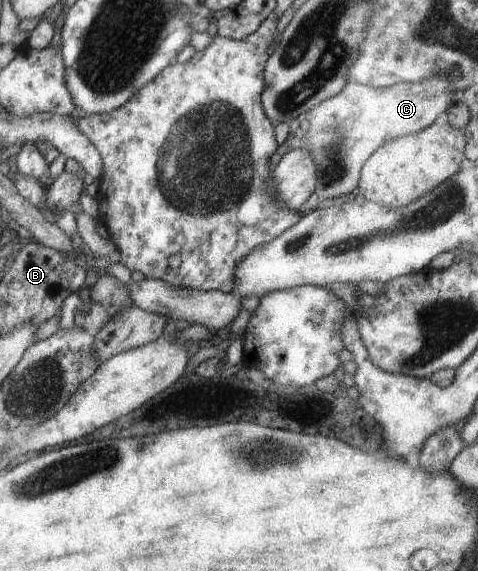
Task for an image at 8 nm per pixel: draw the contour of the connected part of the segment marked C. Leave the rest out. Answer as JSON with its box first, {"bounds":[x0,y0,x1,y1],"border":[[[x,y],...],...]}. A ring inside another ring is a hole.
{"bounds":[284,76,459,201],"border":[[[430,76],[420,83],[397,83],[387,88],[375,88],[349,81],[345,88],[316,104],[311,110],[300,114],[290,123],[290,131],[284,142],[291,149],[307,149],[315,159],[318,168],[316,193],[320,201],[326,198],[340,198],[358,187],[364,162],[391,139],[407,136],[433,124],[452,102],[459,100],[457,91],[447,77]]]}

